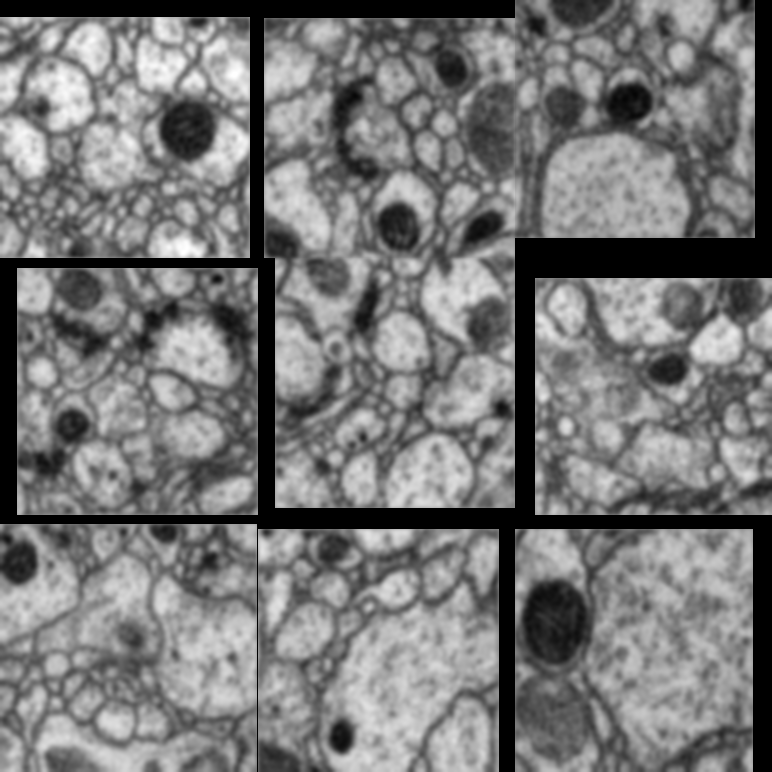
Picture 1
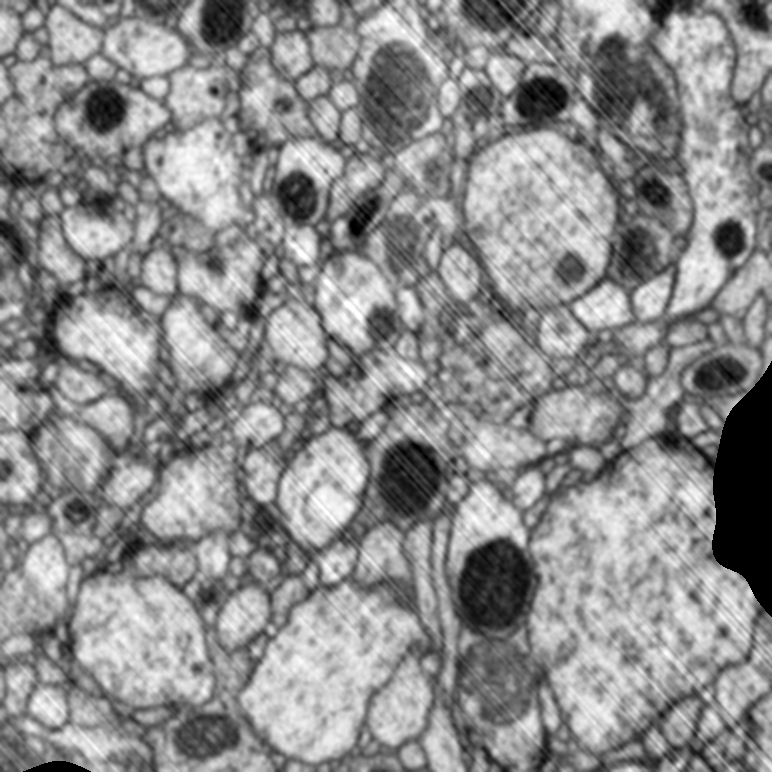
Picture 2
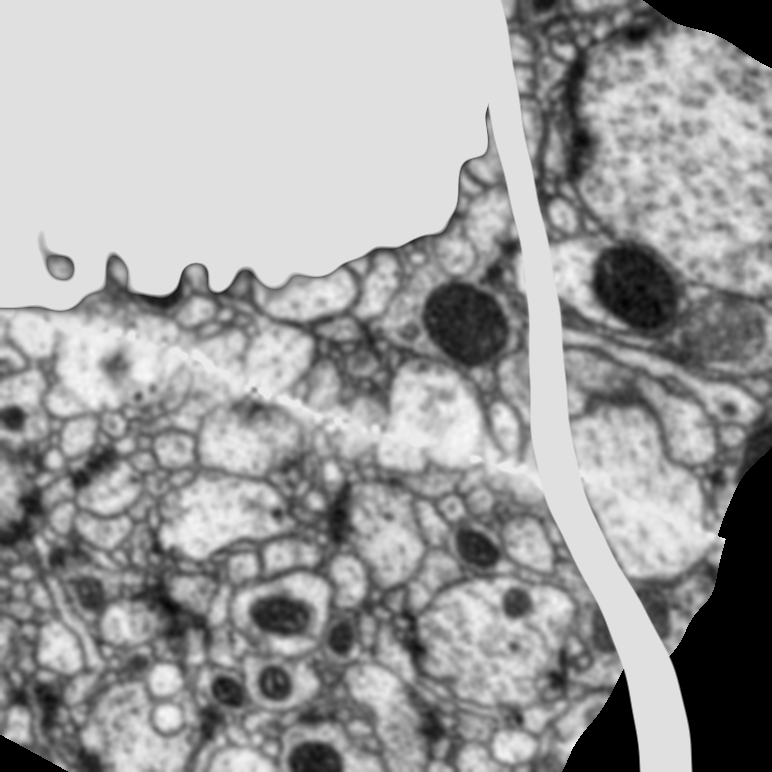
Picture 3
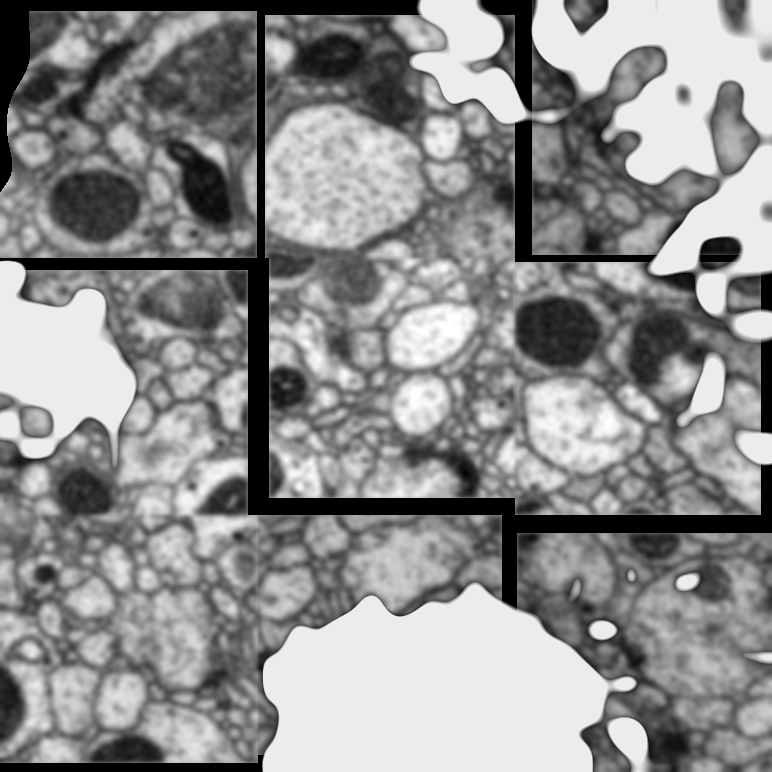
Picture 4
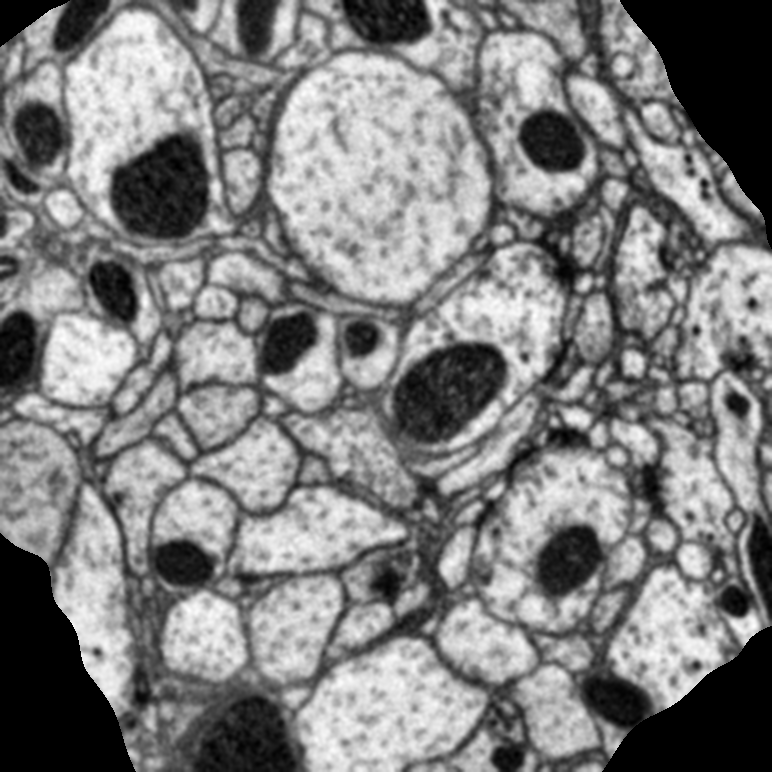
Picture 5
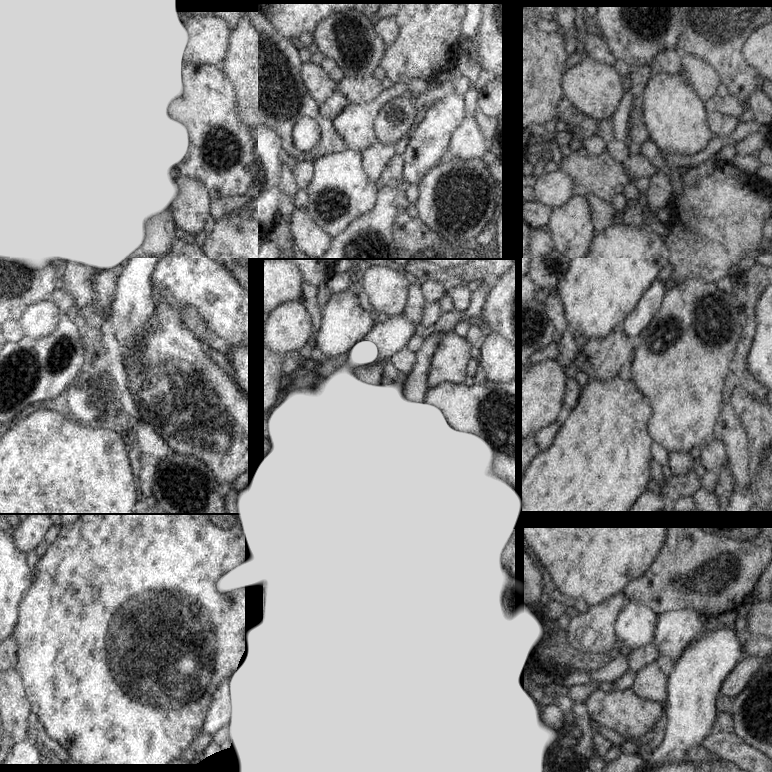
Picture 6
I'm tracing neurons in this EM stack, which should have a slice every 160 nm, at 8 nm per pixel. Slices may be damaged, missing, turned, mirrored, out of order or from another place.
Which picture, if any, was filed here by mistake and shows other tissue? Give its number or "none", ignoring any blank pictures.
5

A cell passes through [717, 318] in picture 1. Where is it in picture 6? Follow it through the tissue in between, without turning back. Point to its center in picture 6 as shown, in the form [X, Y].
[635, 626]

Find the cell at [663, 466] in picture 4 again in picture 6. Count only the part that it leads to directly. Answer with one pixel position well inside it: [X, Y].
[602, 359]

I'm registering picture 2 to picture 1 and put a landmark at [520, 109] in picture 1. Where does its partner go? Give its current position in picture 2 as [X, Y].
[442, 109]

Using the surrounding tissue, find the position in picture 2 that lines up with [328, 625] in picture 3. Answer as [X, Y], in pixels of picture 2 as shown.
[79, 496]

